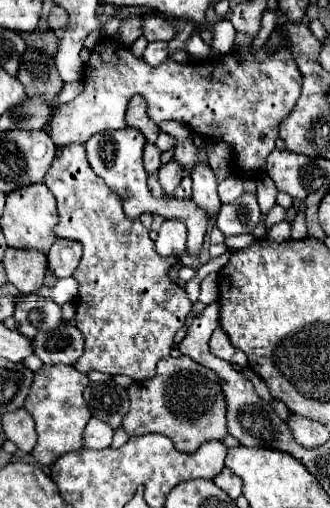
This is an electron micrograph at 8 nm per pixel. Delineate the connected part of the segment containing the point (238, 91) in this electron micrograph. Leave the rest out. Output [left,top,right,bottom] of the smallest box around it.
[50,37,302,173]

